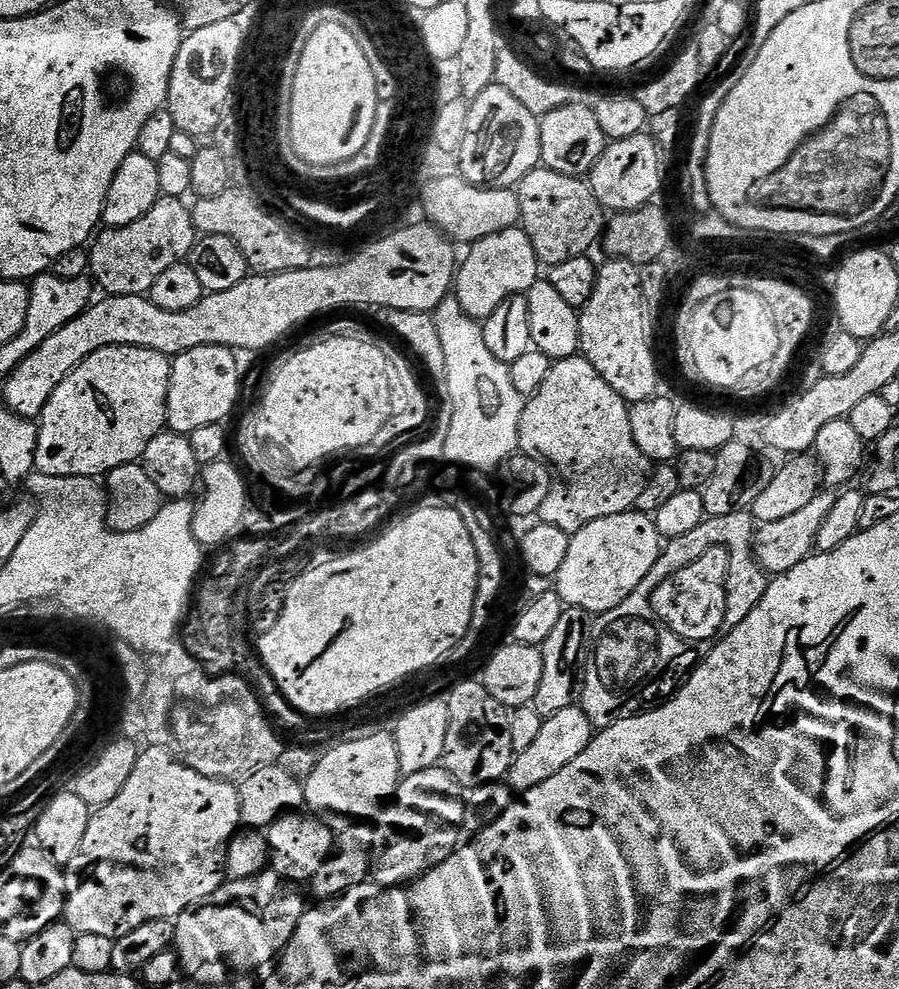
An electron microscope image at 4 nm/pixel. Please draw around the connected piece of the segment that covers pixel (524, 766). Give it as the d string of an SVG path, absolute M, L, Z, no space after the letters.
M573 706L566 710L558 710L558 714L547 717L542 731L539 732L536 741L521 752L512 757L512 765L506 777L506 783L513 793L523 794L534 790L534 786L542 786L542 782L554 778L558 770L566 770L586 746L590 746L594 735L594 729L590 718L585 714L583 707Z

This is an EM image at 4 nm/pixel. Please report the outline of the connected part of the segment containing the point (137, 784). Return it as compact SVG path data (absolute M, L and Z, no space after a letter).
M148 746L136 757L134 774L126 778L126 786L118 790L118 798L106 806L95 809L92 814L90 826L86 826L86 838L82 838L82 846L78 846L78 854L63 869L64 873L64 915L63 919L78 934L106 934L106 938L115 940L122 934L130 934L142 922L154 922L154 918L175 920L184 912L207 902L226 880L226 867L228 844L241 827L240 819L240 793L237 785L228 780L214 780L211 776L198 774L194 769L180 763L167 747Z

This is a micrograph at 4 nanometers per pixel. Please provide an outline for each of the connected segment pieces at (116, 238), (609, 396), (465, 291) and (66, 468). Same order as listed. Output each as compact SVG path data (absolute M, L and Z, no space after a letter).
M161 196L160 201L146 215L138 218L138 222L130 222L130 226L121 228L105 227L91 241L88 252L91 279L98 285L99 291L101 288L104 291L101 293L108 296L142 296L151 293L154 282L158 282L158 277L165 270L170 270L170 266L175 264L183 264L191 257L197 239L198 233L192 221L191 207L184 200Z
M577 354L553 363L546 382L542 382L536 395L525 403L520 419L521 445L529 453L543 457L559 480L544 503L543 523L553 524L571 534L598 518L635 509L638 498L642 498L642 490L646 490L648 485L650 462L642 450L638 450L638 442L634 442L629 407L629 401L619 396L583 355Z
M519 227L483 236L469 248L472 249L469 250L468 257L465 260L463 257L454 276L454 298L459 301L464 313L477 322L487 320L511 296L528 293L534 282L541 279L540 260L536 257L530 238Z
M119 344L98 350L90 354L72 371L65 380L50 394L46 402L44 411L38 417L38 431L36 434L36 463L34 465L37 473L41 472L41 477L48 476L86 476L93 478L107 477L118 466L123 464L135 464L141 459L150 446L150 442L159 432L165 431L168 422L168 391L170 390L170 374L172 373L172 360L163 356L160 352L155 352L149 348L139 348L133 344Z

